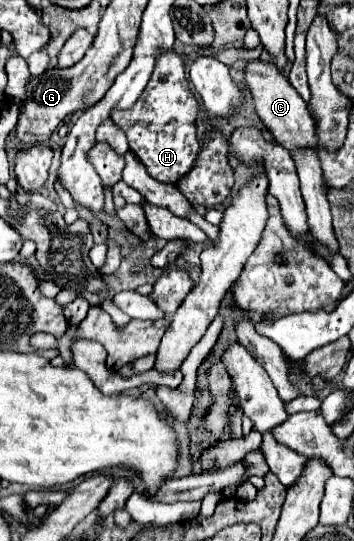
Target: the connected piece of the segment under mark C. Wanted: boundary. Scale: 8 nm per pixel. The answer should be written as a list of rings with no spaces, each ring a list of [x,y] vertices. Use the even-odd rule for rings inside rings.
[[[253,60],[249,62],[245,74],[245,82],[247,88],[251,92],[255,110],[259,114],[259,118],[265,122],[265,126],[269,128],[269,132],[273,134],[275,142],[279,146],[283,146],[287,152],[295,152],[295,150],[317,150],[317,132],[315,132],[315,122],[307,112],[305,100],[297,94],[297,90],[289,84],[289,80],[285,76],[281,76],[281,72],[277,72],[277,68],[273,68],[273,64],[265,64],[261,60]]]

